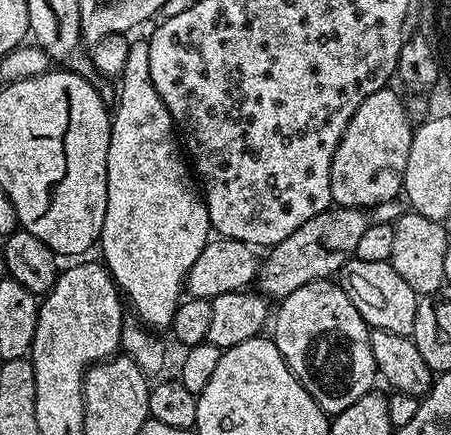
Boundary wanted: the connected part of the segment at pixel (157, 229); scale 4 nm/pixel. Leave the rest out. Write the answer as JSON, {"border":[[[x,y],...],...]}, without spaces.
{"border":[[[147,40],[132,41],[130,55],[126,55],[126,71],[122,71],[118,78],[118,96],[115,101],[108,152],[106,219],[102,223],[98,249],[104,252],[103,264],[111,273],[117,289],[123,293],[127,304],[136,308],[136,317],[149,330],[167,330],[172,324],[176,308],[180,306],[188,272],[198,255],[202,255],[202,247],[208,245],[213,228],[208,222],[208,204],[204,202],[194,180],[193,170],[182,152],[178,130],[172,123],[170,111],[166,103],[162,103],[162,95],[154,91],[154,79],[150,79],[150,47]]]}

